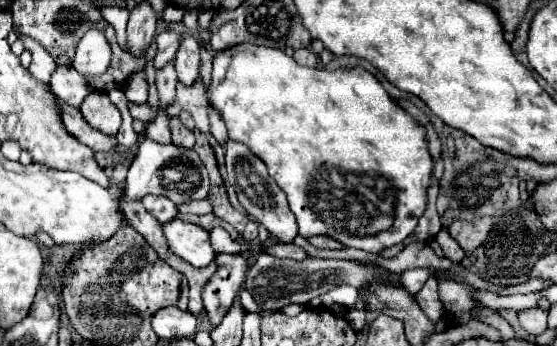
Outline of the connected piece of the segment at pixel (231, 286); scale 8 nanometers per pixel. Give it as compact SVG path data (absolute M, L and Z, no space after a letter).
M220 253L216 261L218 269L202 291L204 311L212 327L216 327L222 321L224 313L232 305L232 299L240 291L244 283L244 273L248 269L248 261L240 255Z

